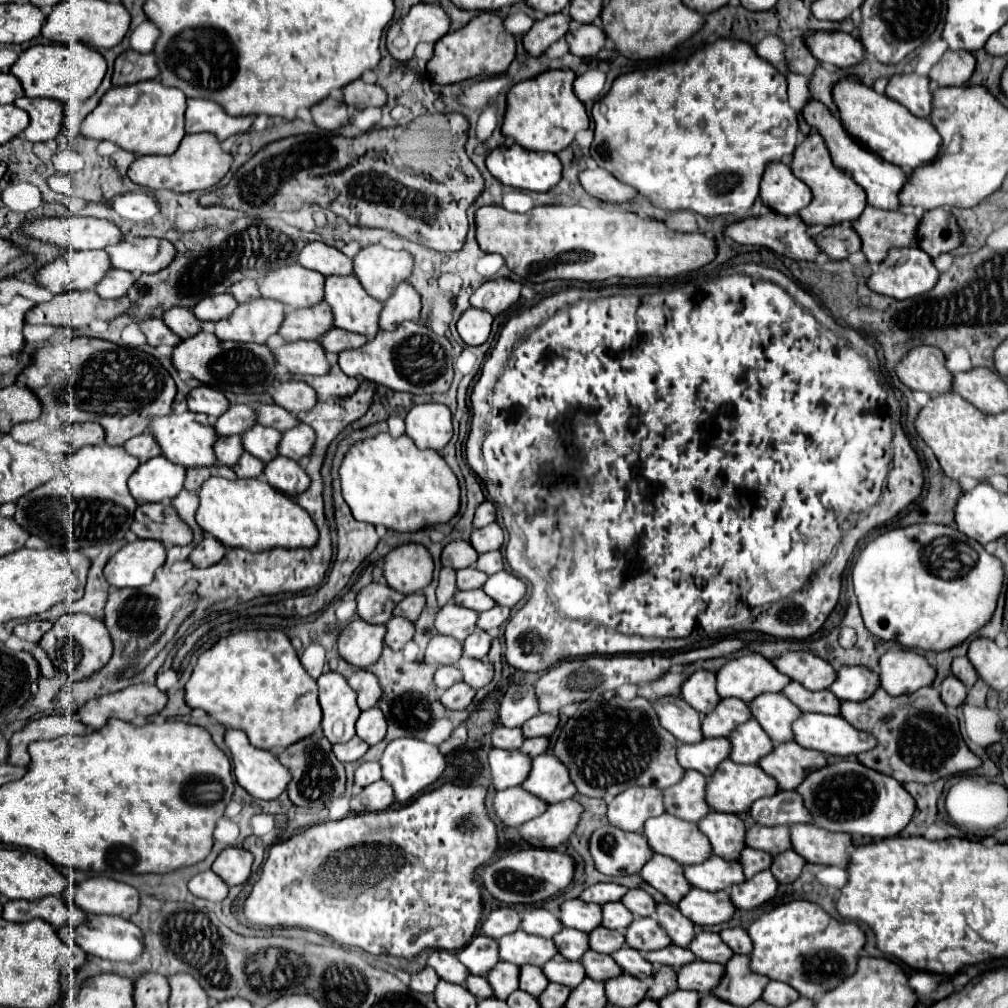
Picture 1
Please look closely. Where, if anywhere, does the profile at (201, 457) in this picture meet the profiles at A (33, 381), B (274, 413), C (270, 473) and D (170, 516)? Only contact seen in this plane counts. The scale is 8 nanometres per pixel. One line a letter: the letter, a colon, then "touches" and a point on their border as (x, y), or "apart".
A: touches (155, 416)
B: apart
C: apart
D: apart

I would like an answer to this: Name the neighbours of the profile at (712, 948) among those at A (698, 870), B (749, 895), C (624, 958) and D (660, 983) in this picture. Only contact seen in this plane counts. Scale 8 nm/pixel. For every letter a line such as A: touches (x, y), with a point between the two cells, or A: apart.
A: apart
B: apart
C: apart
D: apart

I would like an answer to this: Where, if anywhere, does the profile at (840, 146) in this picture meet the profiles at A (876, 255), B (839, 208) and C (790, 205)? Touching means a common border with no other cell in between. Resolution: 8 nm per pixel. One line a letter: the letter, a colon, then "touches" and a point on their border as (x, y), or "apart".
A: touches (884, 209)
B: touches (840, 167)
C: apart

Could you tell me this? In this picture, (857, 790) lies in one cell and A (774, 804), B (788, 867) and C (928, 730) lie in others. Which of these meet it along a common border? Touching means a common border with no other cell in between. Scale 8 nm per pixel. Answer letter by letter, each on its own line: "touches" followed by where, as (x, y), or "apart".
A: touches (803, 804)
B: apart
C: touches (878, 771)

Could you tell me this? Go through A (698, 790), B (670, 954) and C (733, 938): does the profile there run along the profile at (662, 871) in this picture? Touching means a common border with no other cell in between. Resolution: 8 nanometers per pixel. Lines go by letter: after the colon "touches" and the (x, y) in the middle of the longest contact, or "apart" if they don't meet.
A: apart
B: apart
C: apart

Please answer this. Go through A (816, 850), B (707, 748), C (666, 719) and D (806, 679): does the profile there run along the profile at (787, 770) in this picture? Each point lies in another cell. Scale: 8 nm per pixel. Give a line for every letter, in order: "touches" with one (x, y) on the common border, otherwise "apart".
A: apart
B: apart
C: apart
D: apart

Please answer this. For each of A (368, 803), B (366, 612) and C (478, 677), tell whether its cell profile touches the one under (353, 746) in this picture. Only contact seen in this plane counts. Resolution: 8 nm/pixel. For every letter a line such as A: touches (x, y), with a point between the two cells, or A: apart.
A: apart
B: apart
C: apart

